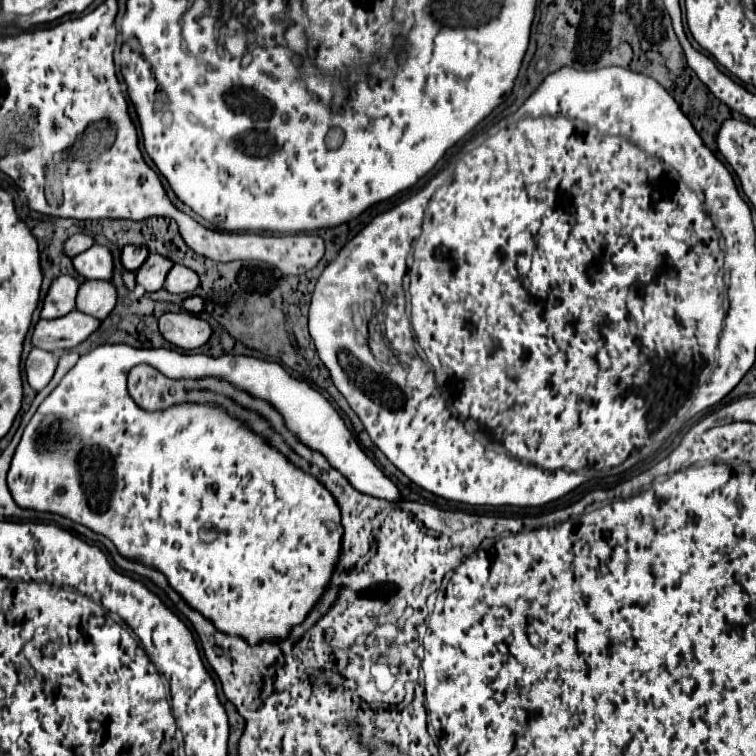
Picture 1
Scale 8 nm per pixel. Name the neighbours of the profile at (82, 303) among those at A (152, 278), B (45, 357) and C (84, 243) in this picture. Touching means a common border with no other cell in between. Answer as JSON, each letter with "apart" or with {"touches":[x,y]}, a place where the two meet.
{"A":"apart","B":"apart","C":"apart"}

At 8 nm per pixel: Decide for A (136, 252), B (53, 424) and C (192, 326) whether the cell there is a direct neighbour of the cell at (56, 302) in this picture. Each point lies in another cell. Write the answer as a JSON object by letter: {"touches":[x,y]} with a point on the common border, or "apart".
{"A":"apart","B":"apart","C":"apart"}

